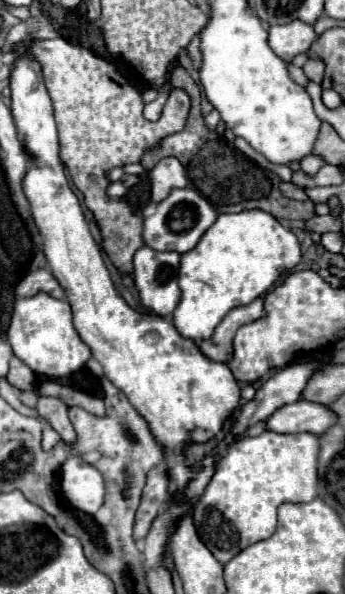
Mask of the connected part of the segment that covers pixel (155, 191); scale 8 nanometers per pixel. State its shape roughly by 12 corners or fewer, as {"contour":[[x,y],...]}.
{"contour":[[177,157],[157,161],[149,171],[151,199],[163,201],[171,189],[187,185]]}

